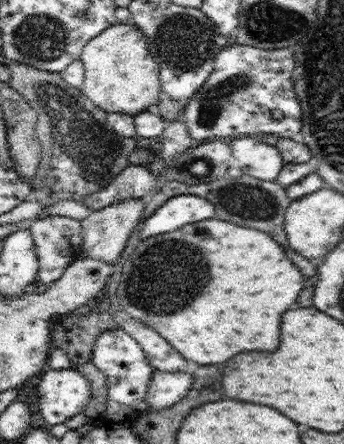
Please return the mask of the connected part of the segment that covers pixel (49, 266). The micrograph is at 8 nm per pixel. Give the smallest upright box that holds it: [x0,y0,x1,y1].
[29,217,82,285]

